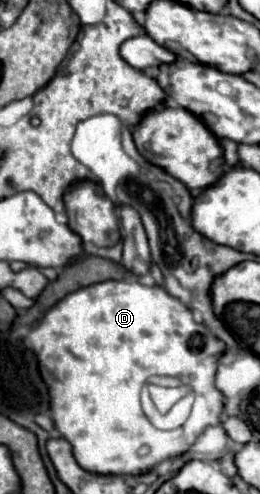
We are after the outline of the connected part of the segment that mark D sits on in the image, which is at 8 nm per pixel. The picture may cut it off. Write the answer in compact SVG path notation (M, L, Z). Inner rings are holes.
M106 280L100 284L92 284L86 288L80 288L72 294L68 294L64 300L60 300L54 308L50 308L44 316L44 320L30 330L30 334L26 336L26 346L30 346L30 350L34 350L38 354L38 362L40 362L40 370L42 370L42 378L46 378L46 384L50 386L50 396L52 396L52 414L54 414L54 424L58 428L58 432L72 444L74 450L74 458L76 462L88 470L88 472L96 472L96 474L114 474L114 476L138 476L138 474L146 474L150 472L150 468L154 468L156 464L182 456L196 440L198 436L208 428L208 426L216 426L220 424L220 414L224 410L224 396L222 392L216 388L214 384L214 376L218 370L218 358L224 354L224 342L220 338L216 338L204 324L198 324L192 318L192 310L186 308L178 298L170 296L162 286L144 286L138 280ZM150 376L176 376L186 384L188 392L194 392L196 400L192 406L192 414L186 420L186 424L182 424L176 430L158 430L150 424L150 420L146 420L142 406L140 406L140 390L142 386L148 382Z

